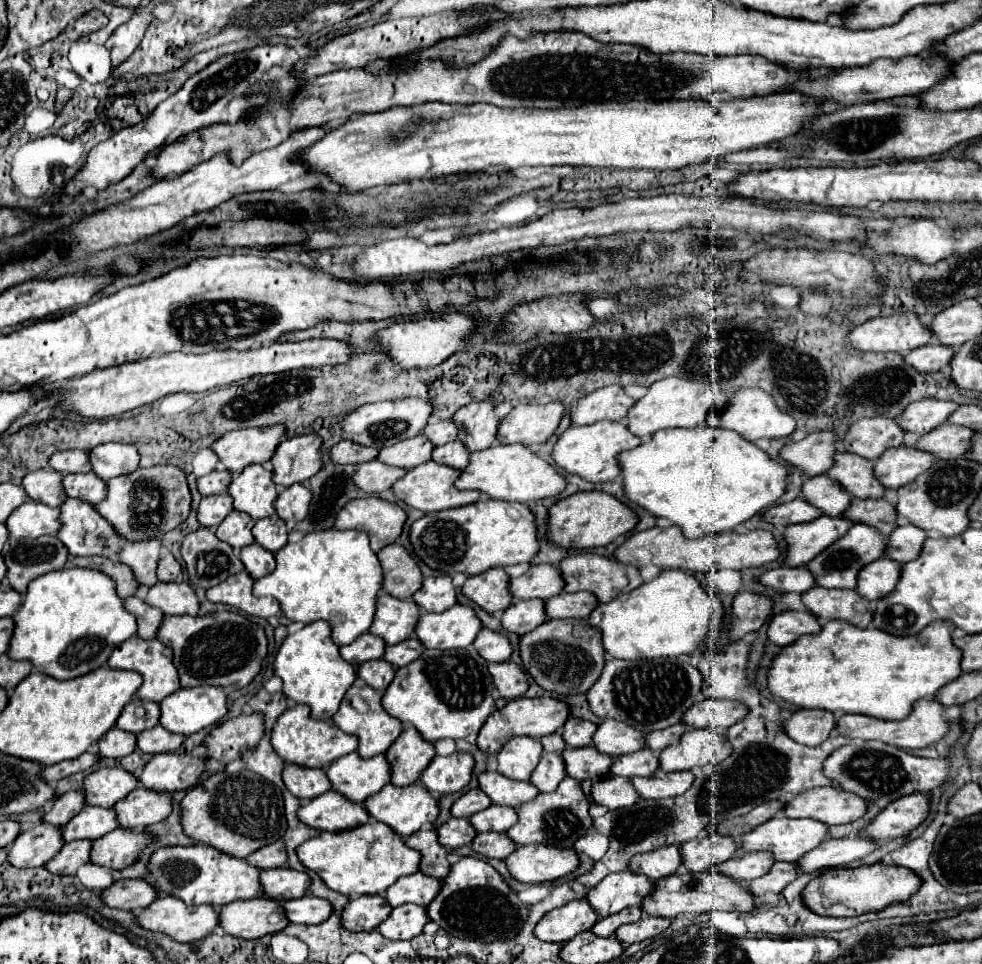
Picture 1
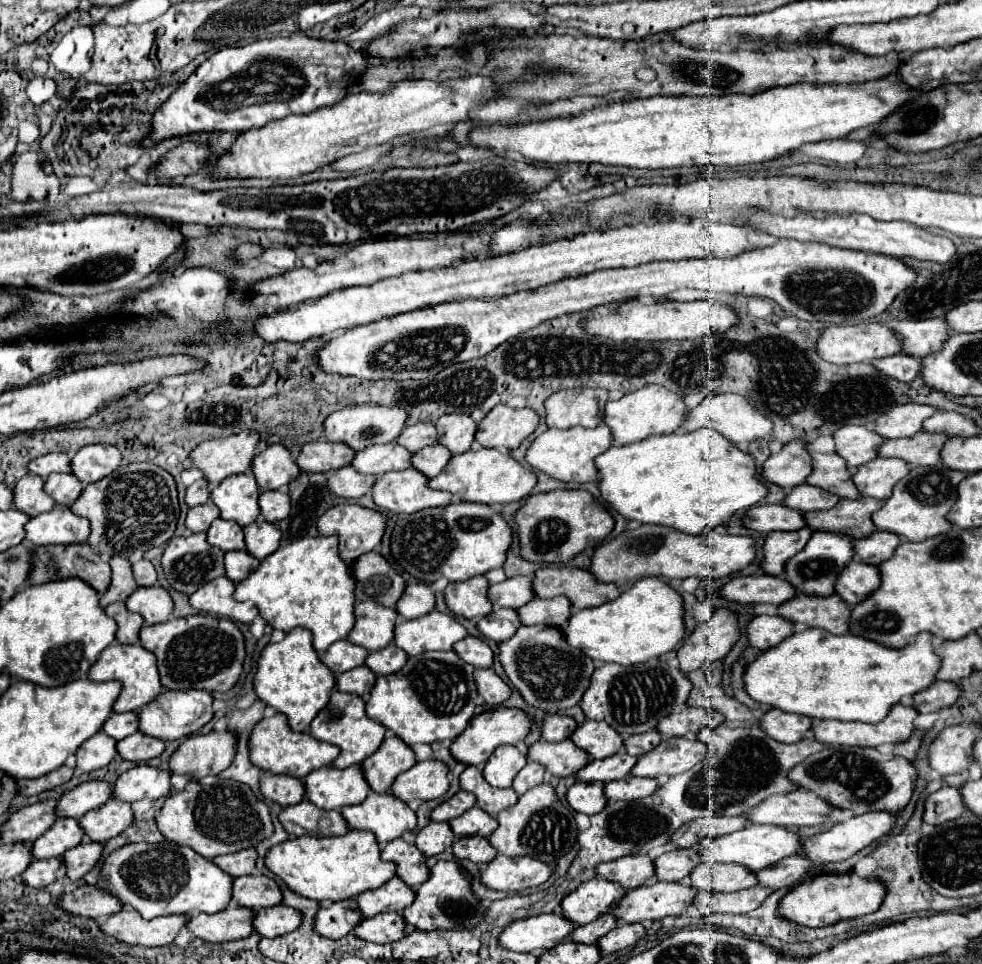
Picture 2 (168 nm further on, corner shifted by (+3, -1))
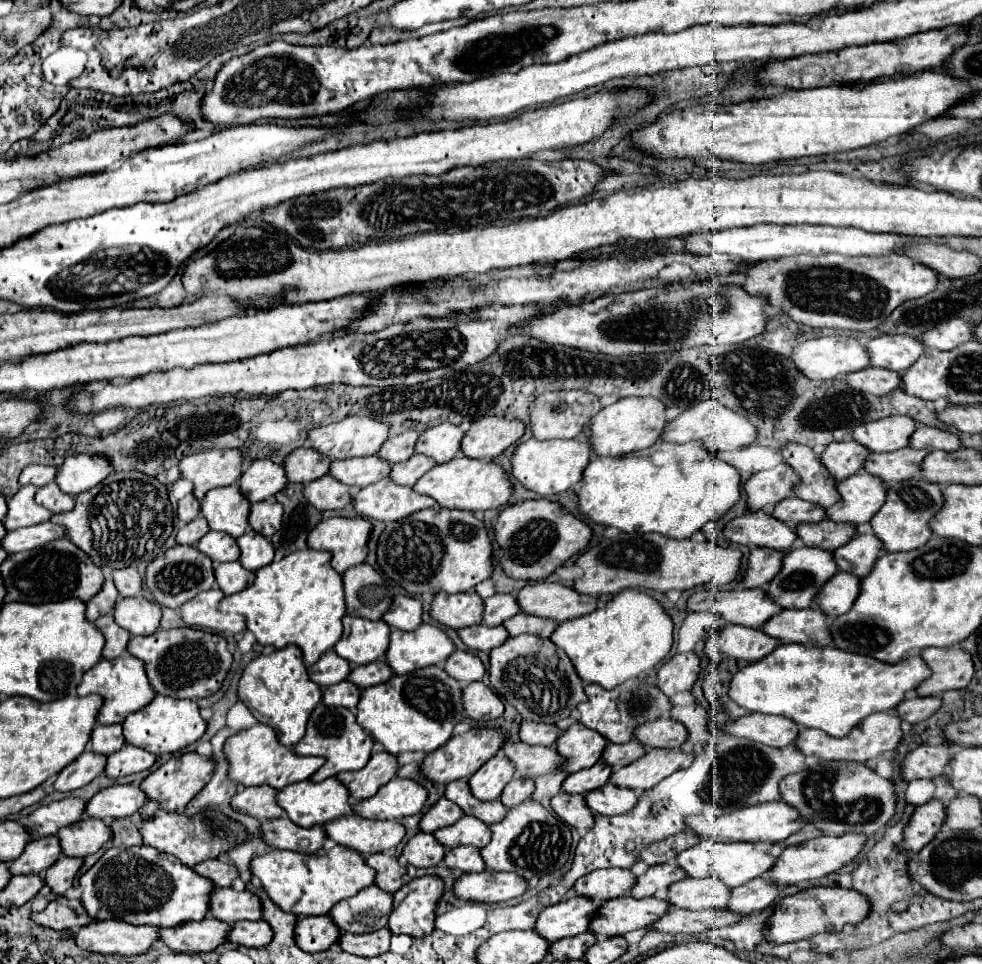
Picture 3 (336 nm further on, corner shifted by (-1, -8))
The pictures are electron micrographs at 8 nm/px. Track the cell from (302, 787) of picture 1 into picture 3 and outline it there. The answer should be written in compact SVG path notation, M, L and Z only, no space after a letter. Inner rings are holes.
M242 788L232 796L230 806L236 812L248 814L260 822L282 818L284 812L280 812L280 806L272 800L272 796L276 796L274 788Z

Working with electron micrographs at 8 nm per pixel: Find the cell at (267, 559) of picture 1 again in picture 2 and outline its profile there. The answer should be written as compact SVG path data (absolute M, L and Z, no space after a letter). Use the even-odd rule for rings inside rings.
M246 549L228 551L224 563L226 563L226 575L236 583L246 579L260 565L260 561L256 557L250 557L250 553Z

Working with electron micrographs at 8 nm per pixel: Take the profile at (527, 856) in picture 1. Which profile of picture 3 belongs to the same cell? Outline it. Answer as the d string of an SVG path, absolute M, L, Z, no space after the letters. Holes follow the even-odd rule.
M478 872L478 874L462 874L452 892L456 898L466 902L508 902L522 896L526 890L526 880L516 876L514 872Z

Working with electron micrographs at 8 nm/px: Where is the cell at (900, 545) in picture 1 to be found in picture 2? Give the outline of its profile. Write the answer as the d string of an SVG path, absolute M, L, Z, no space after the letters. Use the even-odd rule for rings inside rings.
M876 531L866 539L856 539L854 541L856 559L860 559L864 563L870 563L870 565L880 565L888 557L892 557L892 553L896 551L896 547L900 543L902 543L900 535L888 533L888 531Z

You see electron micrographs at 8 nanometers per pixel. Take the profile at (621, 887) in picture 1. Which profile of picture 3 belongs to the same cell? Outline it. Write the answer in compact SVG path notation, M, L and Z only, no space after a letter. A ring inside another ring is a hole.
M572 896L564 902L546 906L540 912L534 930L548 944L552 944L560 938L586 932L588 924L592 922L592 916L594 916L594 902L584 896Z

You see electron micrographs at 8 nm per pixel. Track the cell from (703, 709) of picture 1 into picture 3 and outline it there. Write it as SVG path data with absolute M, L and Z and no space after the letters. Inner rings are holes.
M652 720L634 730L634 738L646 748L678 750L686 742L686 728L676 720Z

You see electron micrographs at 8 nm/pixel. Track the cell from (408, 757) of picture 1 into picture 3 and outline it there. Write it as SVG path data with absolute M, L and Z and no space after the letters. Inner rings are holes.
M388 752L372 754L368 764L356 772L340 772L336 778L348 788L350 796L356 800L370 798L378 792L380 786L390 782L396 776L398 762L396 756L388 756Z

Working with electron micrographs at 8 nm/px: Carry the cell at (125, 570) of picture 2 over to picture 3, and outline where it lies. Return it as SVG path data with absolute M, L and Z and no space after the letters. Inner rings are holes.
M104 580L102 584L102 590L98 594L94 594L88 602L86 602L86 618L90 622L94 622L96 618L104 616L104 614L110 614L114 604L118 600L118 592L116 592L116 586L112 584L112 580Z

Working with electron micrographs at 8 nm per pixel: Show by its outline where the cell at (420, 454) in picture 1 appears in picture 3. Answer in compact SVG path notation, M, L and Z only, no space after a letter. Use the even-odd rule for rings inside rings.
M366 456L366 458L332 460L328 474L350 488L364 488L372 482L388 478L388 468L390 464L384 464L384 460L376 456Z

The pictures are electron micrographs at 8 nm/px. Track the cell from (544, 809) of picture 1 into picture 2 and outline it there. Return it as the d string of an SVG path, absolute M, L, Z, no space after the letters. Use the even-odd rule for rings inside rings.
M542 783L520 797L514 807L508 807L496 815L500 827L490 835L490 843L500 855L508 857L536 857L544 863L556 863L558 857L566 855L578 837L574 811L562 803L550 783Z

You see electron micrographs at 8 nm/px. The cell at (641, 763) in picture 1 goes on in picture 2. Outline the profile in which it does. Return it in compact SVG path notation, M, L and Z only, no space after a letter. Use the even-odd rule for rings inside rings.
M620 751L612 757L606 757L604 761L590 761L588 767L580 769L580 773L576 775L576 779L584 779L584 781L614 781L614 779L624 779L630 775L632 767L636 765L636 757L628 755L626 751Z

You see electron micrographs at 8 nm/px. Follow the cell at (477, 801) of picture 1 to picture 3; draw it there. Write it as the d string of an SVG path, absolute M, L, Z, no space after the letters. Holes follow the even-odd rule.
M440 798L420 820L420 830L422 832L434 832L438 828L444 826L452 826L454 822L458 822L464 816L462 808L456 808L456 804L452 804L446 798Z

